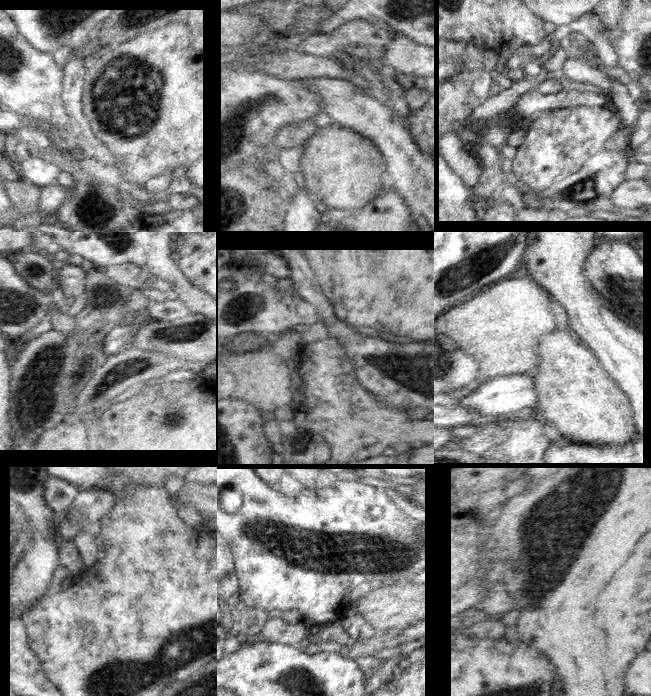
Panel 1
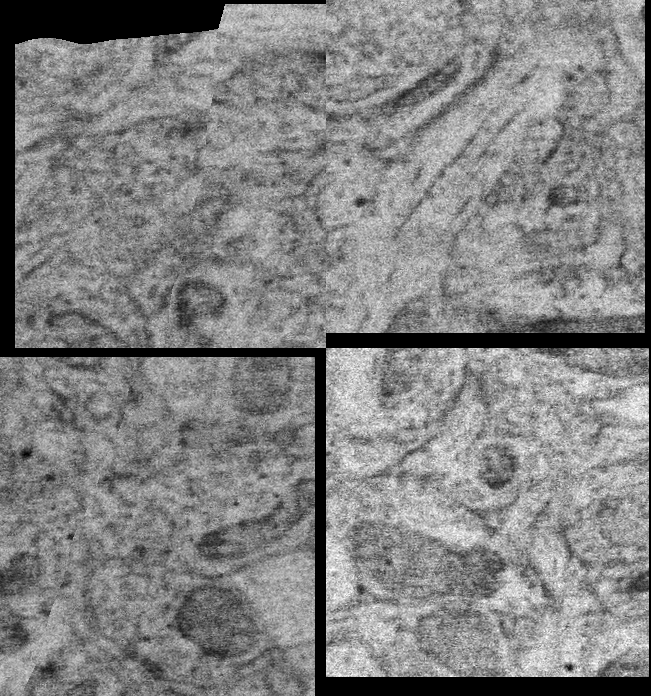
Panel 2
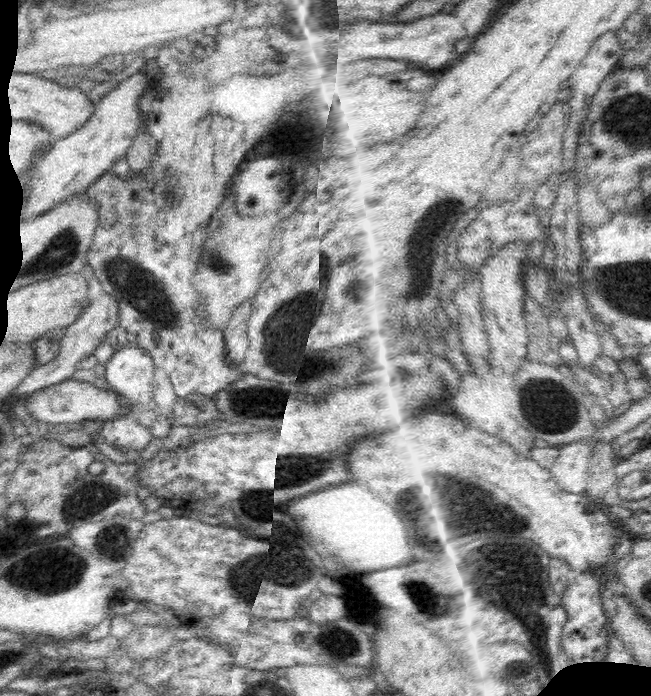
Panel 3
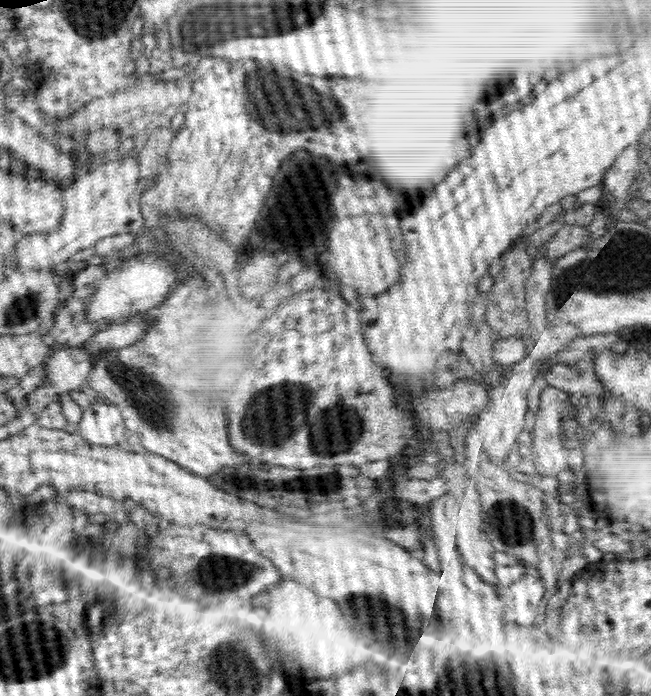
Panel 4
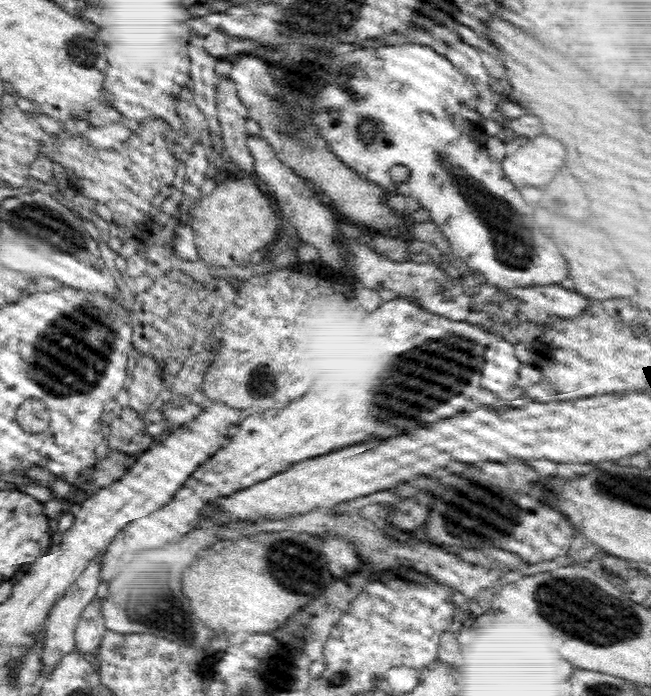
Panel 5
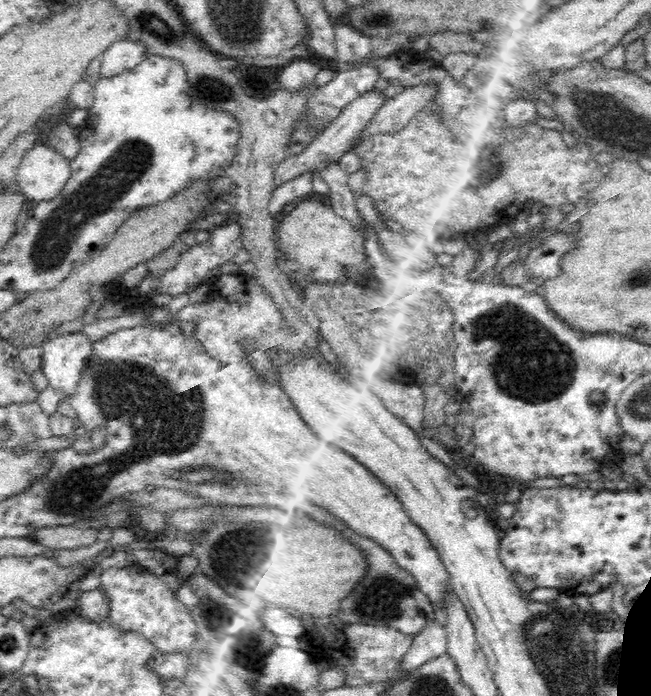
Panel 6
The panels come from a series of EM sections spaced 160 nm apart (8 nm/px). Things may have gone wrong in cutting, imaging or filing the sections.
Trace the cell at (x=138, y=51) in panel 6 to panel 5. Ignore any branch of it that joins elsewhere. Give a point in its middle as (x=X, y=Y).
(x=466, y=61)

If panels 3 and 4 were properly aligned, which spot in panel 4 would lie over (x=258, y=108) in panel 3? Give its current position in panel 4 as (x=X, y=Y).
(x=245, y=196)

